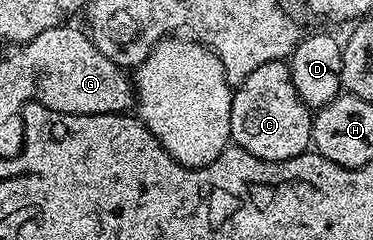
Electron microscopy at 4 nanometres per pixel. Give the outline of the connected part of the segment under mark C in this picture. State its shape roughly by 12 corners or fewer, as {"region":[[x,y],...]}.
{"region":[[285,62],[232,94],[233,146],[264,161],[307,154],[312,111]]}

